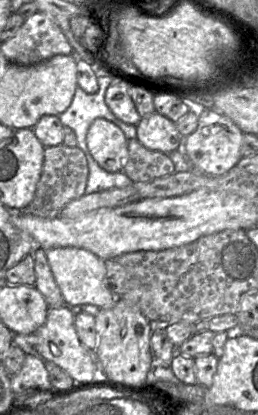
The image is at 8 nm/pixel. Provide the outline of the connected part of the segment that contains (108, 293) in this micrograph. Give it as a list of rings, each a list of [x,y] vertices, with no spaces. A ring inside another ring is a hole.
[[[70,246],[47,249],[46,256],[67,306],[78,307],[92,304],[101,309],[109,309],[115,305],[117,297],[110,289],[107,281],[105,260],[89,250]]]

